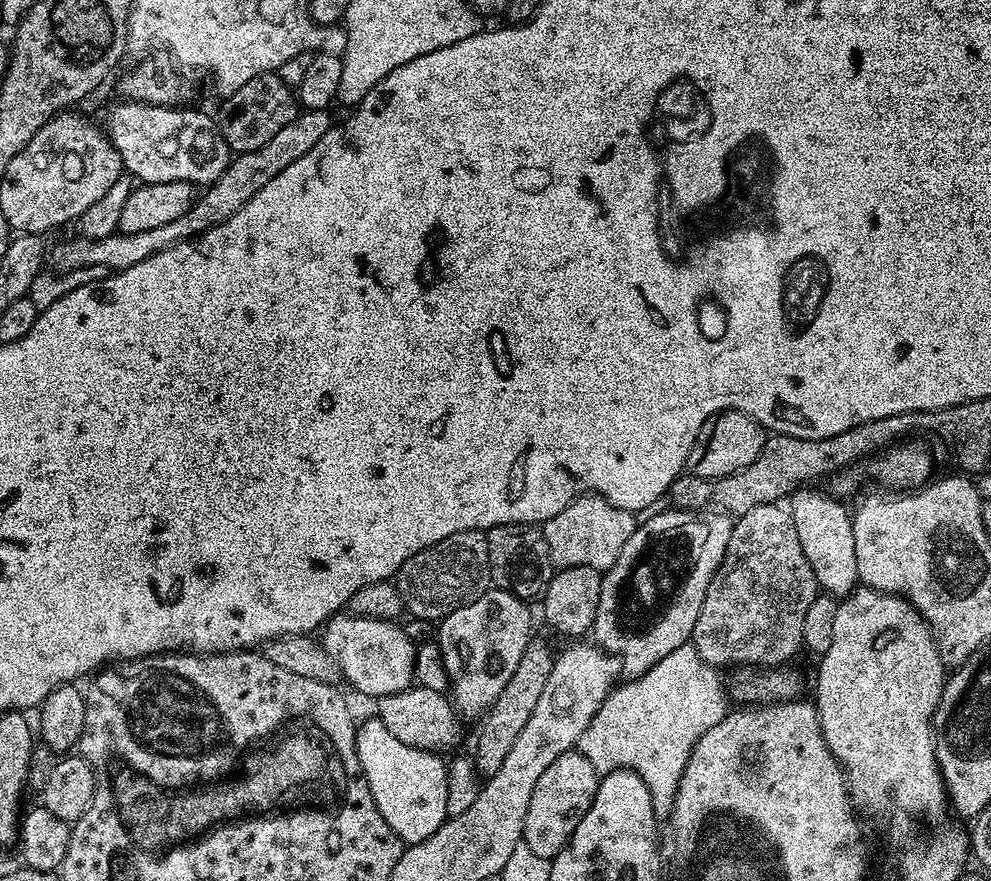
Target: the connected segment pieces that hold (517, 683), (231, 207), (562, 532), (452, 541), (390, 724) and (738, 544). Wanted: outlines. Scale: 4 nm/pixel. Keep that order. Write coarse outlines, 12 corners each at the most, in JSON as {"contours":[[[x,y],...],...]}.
{"contours":[[[528,641],[476,736],[476,771],[498,774],[550,678],[554,652]],[[301,111],[239,153],[186,214],[101,240],[64,240],[60,270],[119,270],[193,240],[242,210],[334,126]],[[585,494],[545,520],[553,569],[618,562],[638,520]],[[487,535],[414,554],[394,583],[409,617],[444,620],[489,591]],[[413,686],[375,701],[400,744],[439,753],[460,740],[444,692]],[[792,513],[733,523],[690,641],[784,666],[818,585]]]}

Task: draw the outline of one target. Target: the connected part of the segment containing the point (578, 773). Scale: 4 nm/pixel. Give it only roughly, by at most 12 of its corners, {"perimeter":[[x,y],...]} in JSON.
{"perimeter":[[573,750],[538,778],[523,843],[551,861],[590,810],[601,777]]}

